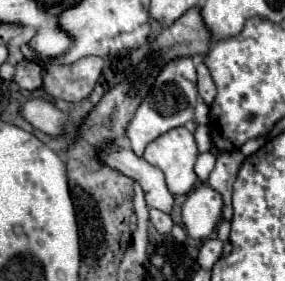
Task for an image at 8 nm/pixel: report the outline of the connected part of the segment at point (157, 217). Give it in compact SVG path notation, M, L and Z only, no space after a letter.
M149 210L149 214L151 214L151 224L155 226L155 230L157 230L159 234L167 234L167 232L171 230L173 220L171 220L169 214L159 212L159 210Z

